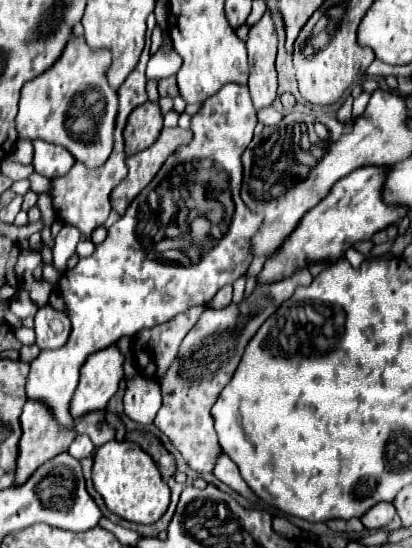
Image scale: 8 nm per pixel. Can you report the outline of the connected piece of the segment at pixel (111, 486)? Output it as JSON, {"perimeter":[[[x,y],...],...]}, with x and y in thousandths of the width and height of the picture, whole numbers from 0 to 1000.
{"perimeter":[[[269,803],[235,818],[226,836],[226,887],[250,905],[269,934],[333,956],[381,953],[415,912],[415,894],[396,880],[371,836],[337,818],[337,810],[313,803]]]}

